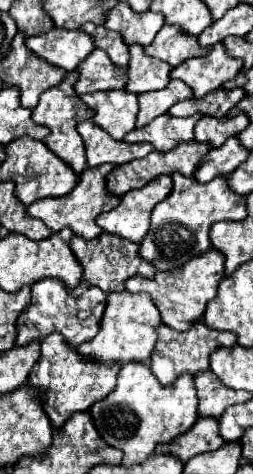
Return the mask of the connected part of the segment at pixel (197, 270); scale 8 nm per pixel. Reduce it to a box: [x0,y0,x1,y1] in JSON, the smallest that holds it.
[125,248,223,330]

